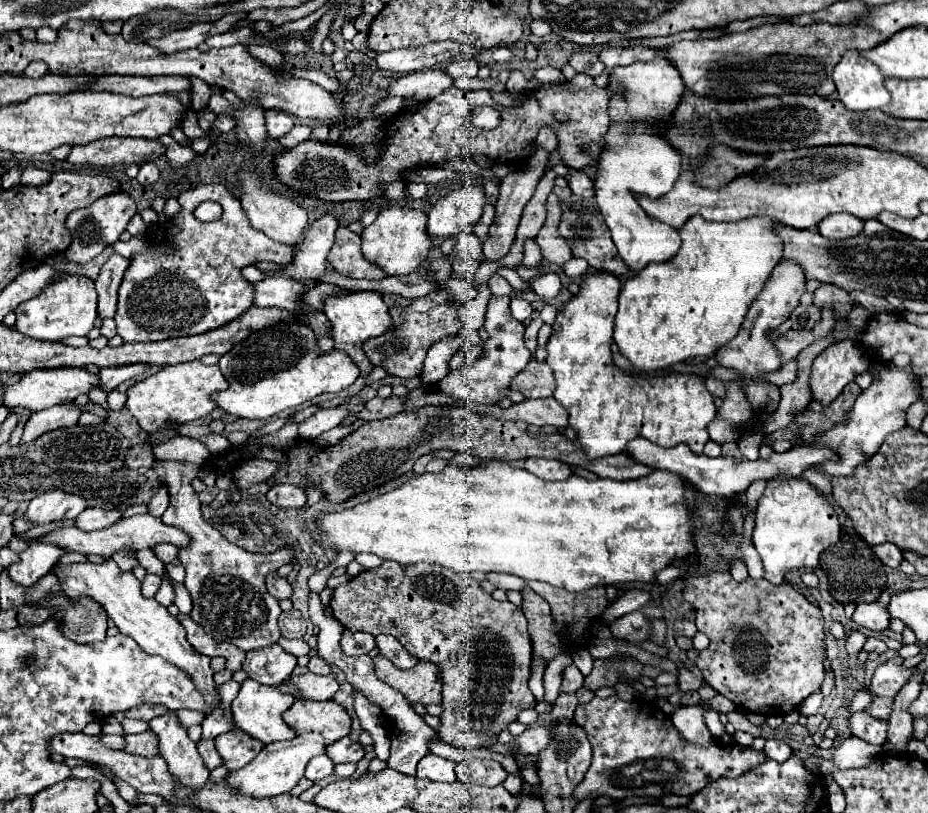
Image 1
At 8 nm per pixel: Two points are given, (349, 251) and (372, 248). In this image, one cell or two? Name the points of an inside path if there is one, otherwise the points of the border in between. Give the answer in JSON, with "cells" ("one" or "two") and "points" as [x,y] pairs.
{"cells":"two","points":[[361,236],[361,249],[365,259],[381,267],[386,276]]}

